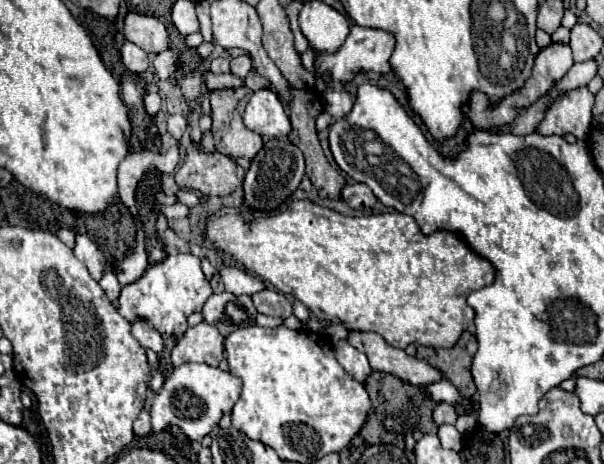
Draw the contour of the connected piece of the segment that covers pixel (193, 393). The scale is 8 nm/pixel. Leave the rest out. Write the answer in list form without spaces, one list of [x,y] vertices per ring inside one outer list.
[[[184,363],[172,371],[172,375],[164,381],[164,387],[154,395],[150,417],[152,431],[164,431],[166,427],[180,427],[190,441],[202,441],[208,435],[222,415],[230,413],[240,395],[240,379],[232,377],[218,367],[210,367],[204,363]]]

